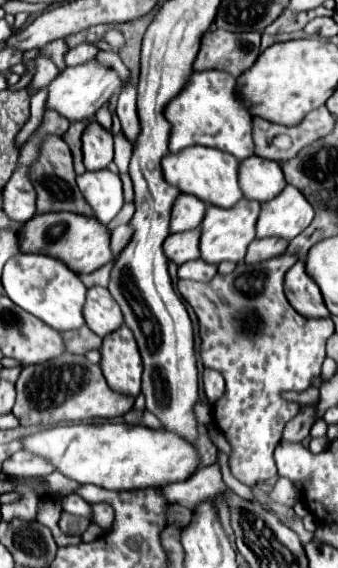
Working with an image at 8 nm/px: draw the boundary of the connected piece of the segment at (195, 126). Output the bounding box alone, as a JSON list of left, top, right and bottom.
[163,71,253,159]

